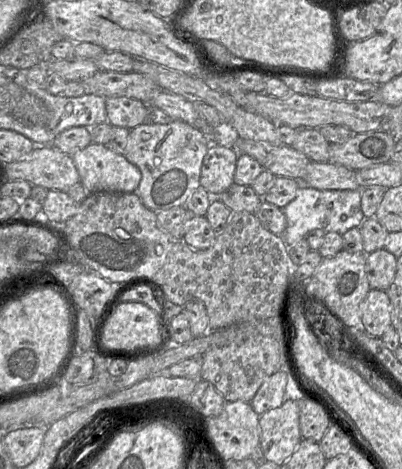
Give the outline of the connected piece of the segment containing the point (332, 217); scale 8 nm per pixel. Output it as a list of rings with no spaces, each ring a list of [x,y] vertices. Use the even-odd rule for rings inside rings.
[[[301,184],[295,198],[283,208],[287,226],[283,239],[288,246],[293,246],[315,230],[337,232],[343,235],[354,227],[360,227],[365,216],[361,210],[361,189],[356,190],[319,190]]]

